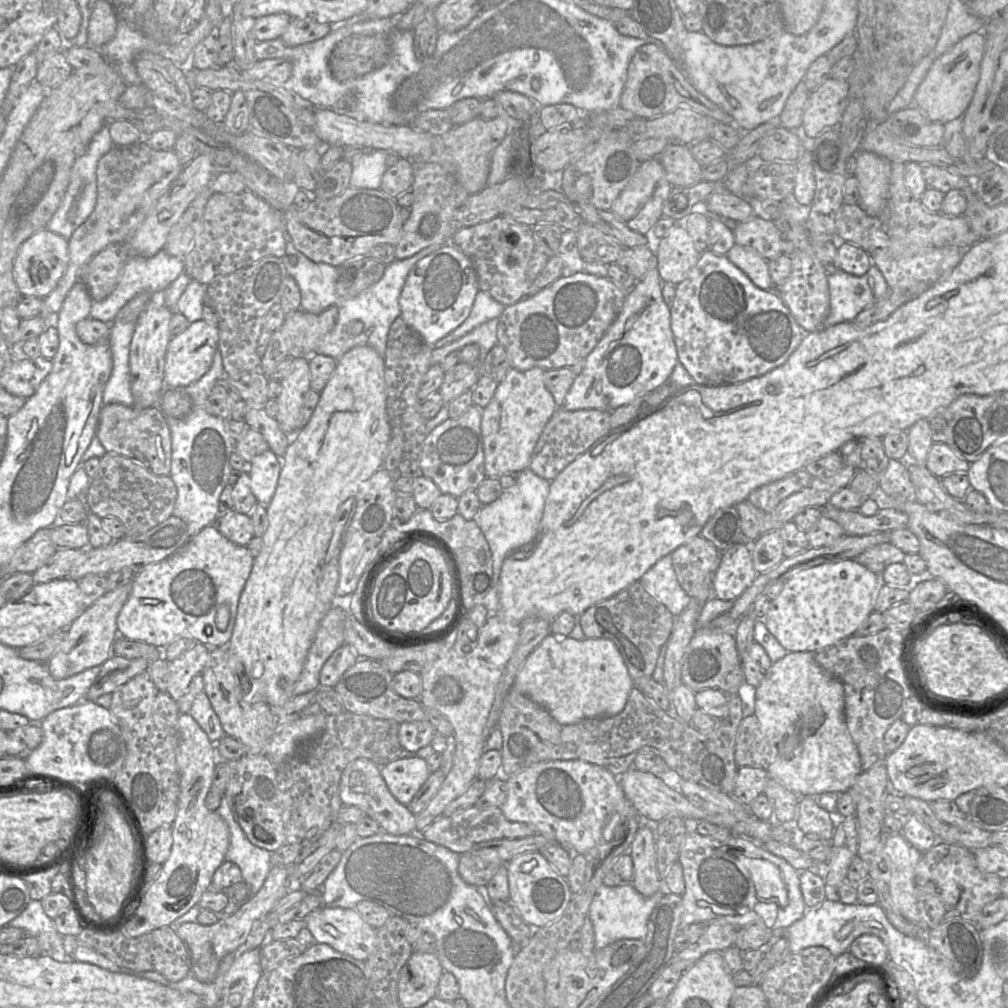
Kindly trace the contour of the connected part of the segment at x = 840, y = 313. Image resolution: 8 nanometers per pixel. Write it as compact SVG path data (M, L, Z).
M871 265L862 276L841 269L827 276L830 309L824 326L852 322L864 309L885 297L890 290L880 270Z

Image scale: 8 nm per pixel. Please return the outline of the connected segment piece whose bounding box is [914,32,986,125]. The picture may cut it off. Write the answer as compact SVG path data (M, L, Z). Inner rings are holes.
M983 32L971 33L934 61L914 95L914 106L928 119L945 125L963 117L980 78L985 40Z

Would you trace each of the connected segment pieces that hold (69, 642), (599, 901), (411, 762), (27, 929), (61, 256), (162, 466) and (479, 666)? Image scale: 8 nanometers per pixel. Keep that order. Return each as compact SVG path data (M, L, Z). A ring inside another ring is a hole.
M131 584L105 593L67 628L66 637L55 653L46 662L49 672L55 679L65 679L88 668L101 666L112 654L112 645L118 637L117 617L131 592Z
M623 883L615 887L604 884L599 886L592 899L588 913L594 928L595 948L602 949L622 939L643 940L647 932L648 919L666 892L667 890L663 889L650 897L644 897L631 883Z
M398 758L380 767L380 773L396 800L407 805L411 802L431 772L425 759Z
M31 900L26 909L8 923L9 927L22 929L26 935L37 938L42 955L48 955L56 961L68 961L78 945L75 937L60 935L44 912L41 901Z
M42 229L29 237L18 249L14 259L14 280L23 297L45 298L57 286L69 262L68 240Z
M120 403L103 405L100 409L96 436L107 453L130 458L157 476L170 475L171 432L159 407L138 408Z
M501 615L490 616L486 623L478 628L475 647L469 653L457 652L454 643L420 674L423 690L418 700L424 708L439 711L450 721L456 748L453 765L438 792L423 811L415 814L417 833L442 817L445 807L466 792L477 779L476 774L487 739L484 737L486 720L502 673L517 646L520 629L520 624Z

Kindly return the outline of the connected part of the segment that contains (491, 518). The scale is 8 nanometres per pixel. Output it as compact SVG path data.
M531 469L519 473L516 484L503 489L498 499L482 505L474 520L482 530L492 553L493 580L498 587L500 573L505 558L529 543L536 535L543 516L549 493L550 481L538 476Z

